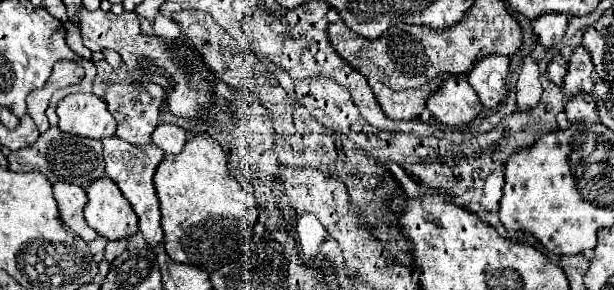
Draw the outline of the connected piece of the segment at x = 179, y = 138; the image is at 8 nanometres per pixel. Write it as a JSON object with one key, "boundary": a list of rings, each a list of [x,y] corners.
{"boundary":[[[160,123],[156,127],[156,131],[152,133],[152,141],[166,153],[180,153],[184,147],[184,141],[186,141],[186,133],[178,125]]]}

